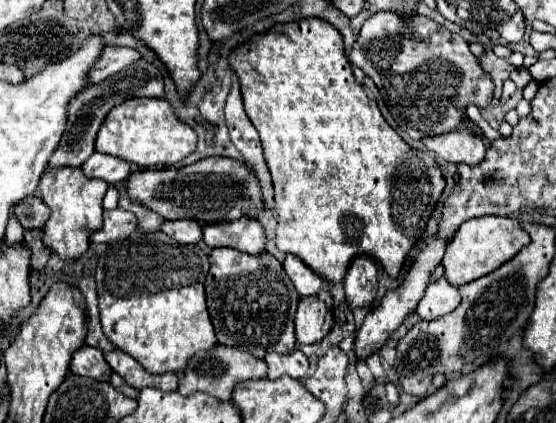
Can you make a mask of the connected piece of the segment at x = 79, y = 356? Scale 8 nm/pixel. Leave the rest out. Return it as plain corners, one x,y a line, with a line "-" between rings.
83,345
73,353
71,371
75,375
91,377
91,379
97,379
97,381
109,381
109,377
113,373
109,363
105,361
101,349
91,347
91,345

